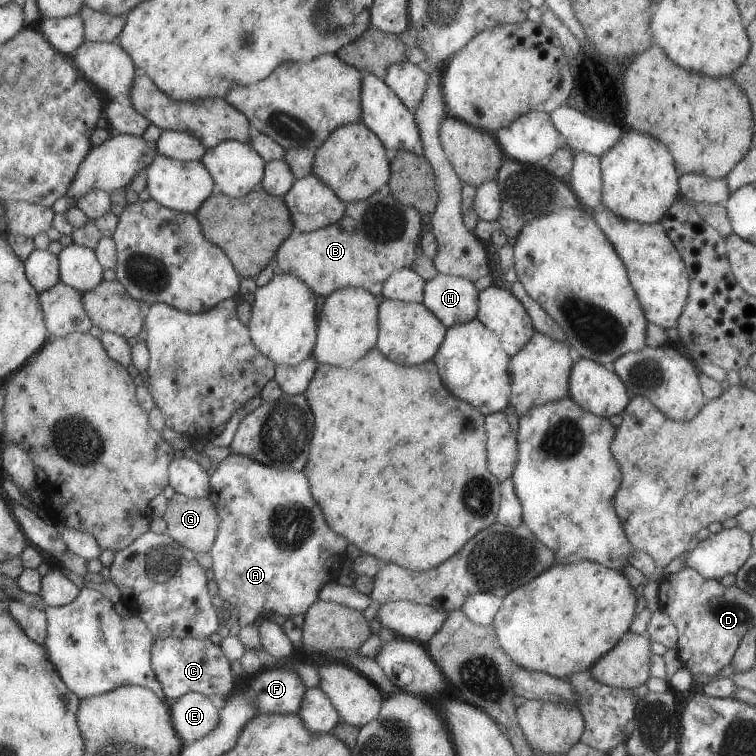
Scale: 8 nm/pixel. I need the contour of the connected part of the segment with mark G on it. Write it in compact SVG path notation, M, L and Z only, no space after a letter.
M175 493L168 501L163 519L167 524L166 533L176 540L176 542L179 542L182 546L189 548L195 553L211 552L217 532L220 529L220 520L216 506L212 504L212 501L208 497L191 499L190 497L185 497L183 494Z

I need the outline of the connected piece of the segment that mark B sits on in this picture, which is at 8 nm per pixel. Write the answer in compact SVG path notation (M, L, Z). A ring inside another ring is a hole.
M378 191L369 199L347 203L345 217L340 223L310 233L292 234L279 246L275 266L286 274L301 278L320 299L344 287L360 287L377 297L383 294L383 284L391 274L412 268L414 260L420 253L417 244L421 232L421 214L416 209L404 206L391 194L384 196Z

